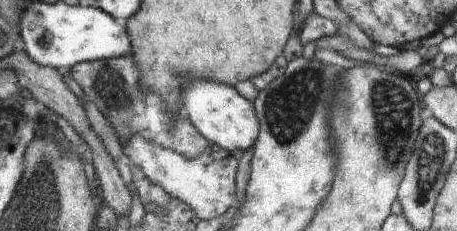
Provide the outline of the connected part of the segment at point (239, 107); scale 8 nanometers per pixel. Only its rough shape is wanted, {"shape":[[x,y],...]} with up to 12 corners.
{"shape":[[181,82],[184,115],[229,153],[259,133],[253,103],[235,87]]}

